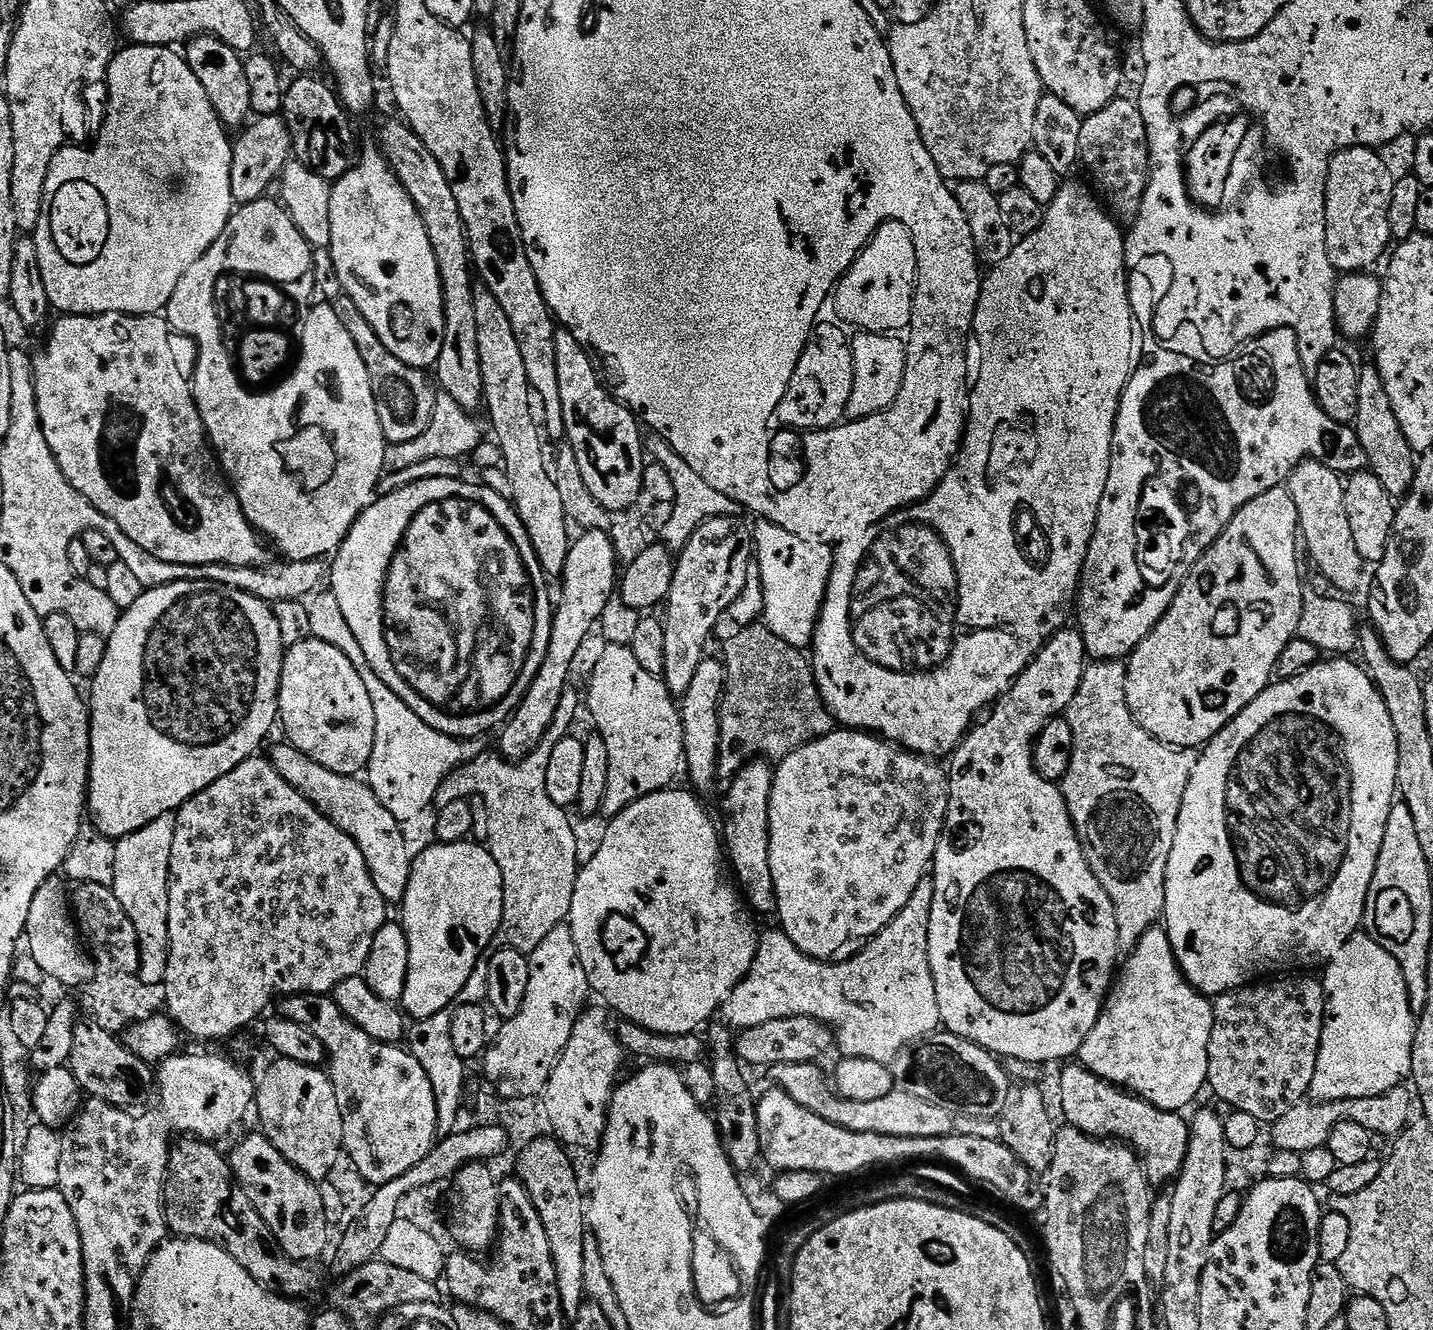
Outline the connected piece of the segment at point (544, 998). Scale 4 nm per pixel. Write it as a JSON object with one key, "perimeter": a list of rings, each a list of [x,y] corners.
{"perimeter":[[[567,923],[558,925],[528,956],[530,966],[530,982],[526,986],[526,998],[522,1002],[522,1010],[514,1018],[503,1021],[499,1026],[500,1033],[495,1033],[496,1048],[489,1047],[483,1053],[483,1079],[495,1084],[501,1097],[537,1096],[543,1093],[548,1085],[554,1066],[560,1061],[560,1055],[570,1042],[570,1034],[574,1030],[576,1020],[585,1011],[589,1003],[590,989],[586,970],[582,970],[582,958],[578,958],[578,946],[574,946],[574,934]]]}

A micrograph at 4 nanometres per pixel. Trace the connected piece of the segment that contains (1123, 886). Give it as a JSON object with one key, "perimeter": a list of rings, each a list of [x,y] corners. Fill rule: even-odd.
{"perimeter":[[[1098,660],[1085,667],[1078,694],[1066,713],[1073,746],[1072,760],[1062,784],[1076,835],[1087,849],[1098,882],[1112,899],[1121,945],[1131,950],[1164,915],[1164,875],[1194,756],[1191,751],[1163,744],[1142,730],[1126,702],[1127,681],[1128,665],[1124,660]]]}

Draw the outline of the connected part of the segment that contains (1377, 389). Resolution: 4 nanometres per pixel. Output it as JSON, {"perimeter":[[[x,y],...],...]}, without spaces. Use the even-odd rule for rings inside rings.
{"perimeter":[[[1374,366],[1361,367],[1358,372],[1358,414],[1354,421],[1358,442],[1366,452],[1368,468],[1378,478],[1389,496],[1403,498],[1416,477],[1417,453],[1412,451],[1394,418],[1386,388]]]}

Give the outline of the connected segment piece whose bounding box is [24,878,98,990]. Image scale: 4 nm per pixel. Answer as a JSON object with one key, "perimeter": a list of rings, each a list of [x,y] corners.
{"perimeter":[[[59,879],[47,880],[34,894],[34,902],[30,906],[28,921],[24,927],[27,951],[44,971],[49,981],[57,980],[68,988],[83,989],[98,975],[98,969],[92,963],[88,949],[84,947],[79,931],[74,923],[70,896],[59,884]]]}

